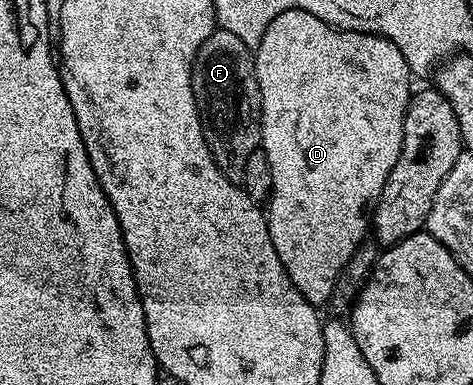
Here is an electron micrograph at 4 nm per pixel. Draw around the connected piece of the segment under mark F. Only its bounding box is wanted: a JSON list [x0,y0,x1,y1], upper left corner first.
[193,30,261,183]

